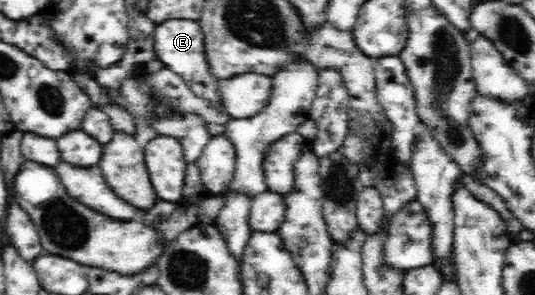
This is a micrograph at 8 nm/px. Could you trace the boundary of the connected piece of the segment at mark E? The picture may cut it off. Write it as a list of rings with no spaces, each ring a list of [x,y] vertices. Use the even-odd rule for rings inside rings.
[[[169,19],[155,24],[153,33],[153,50],[157,58],[176,72],[197,97],[209,99],[214,108],[224,112],[223,102],[220,102],[220,80],[212,73],[209,74],[207,59],[204,54],[204,33],[200,23],[194,20]]]

